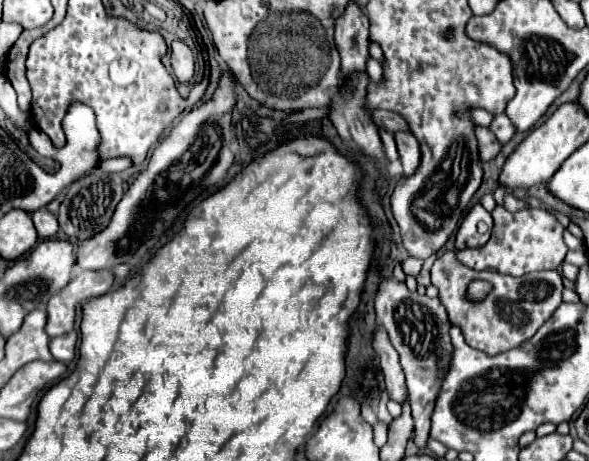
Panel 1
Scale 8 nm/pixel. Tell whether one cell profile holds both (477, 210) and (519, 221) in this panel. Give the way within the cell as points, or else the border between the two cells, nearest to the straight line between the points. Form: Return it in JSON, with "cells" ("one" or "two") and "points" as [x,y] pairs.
{"cells":"two","points":[[456,250],[480,248],[489,241],[494,226],[494,220],[491,216],[491,213]]}

